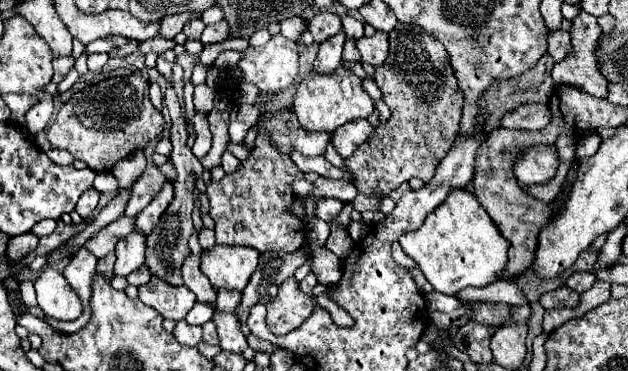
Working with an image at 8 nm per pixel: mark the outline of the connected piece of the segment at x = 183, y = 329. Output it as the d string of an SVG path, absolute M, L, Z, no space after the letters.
M181 320L181 322L177 322L173 336L183 346L197 346L199 342L203 342L203 328L201 326L189 326L185 320Z

